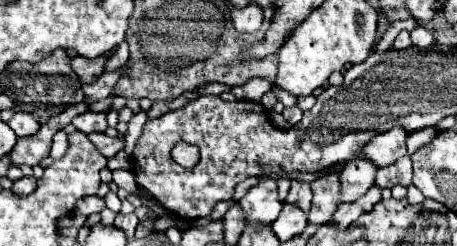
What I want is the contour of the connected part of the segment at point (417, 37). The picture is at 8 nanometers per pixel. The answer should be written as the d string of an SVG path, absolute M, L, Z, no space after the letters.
M418 25L414 31L410 31L410 39L412 39L412 45L414 45L414 47L428 49L428 47L434 45L432 33L430 33L426 27L422 27L422 25Z

